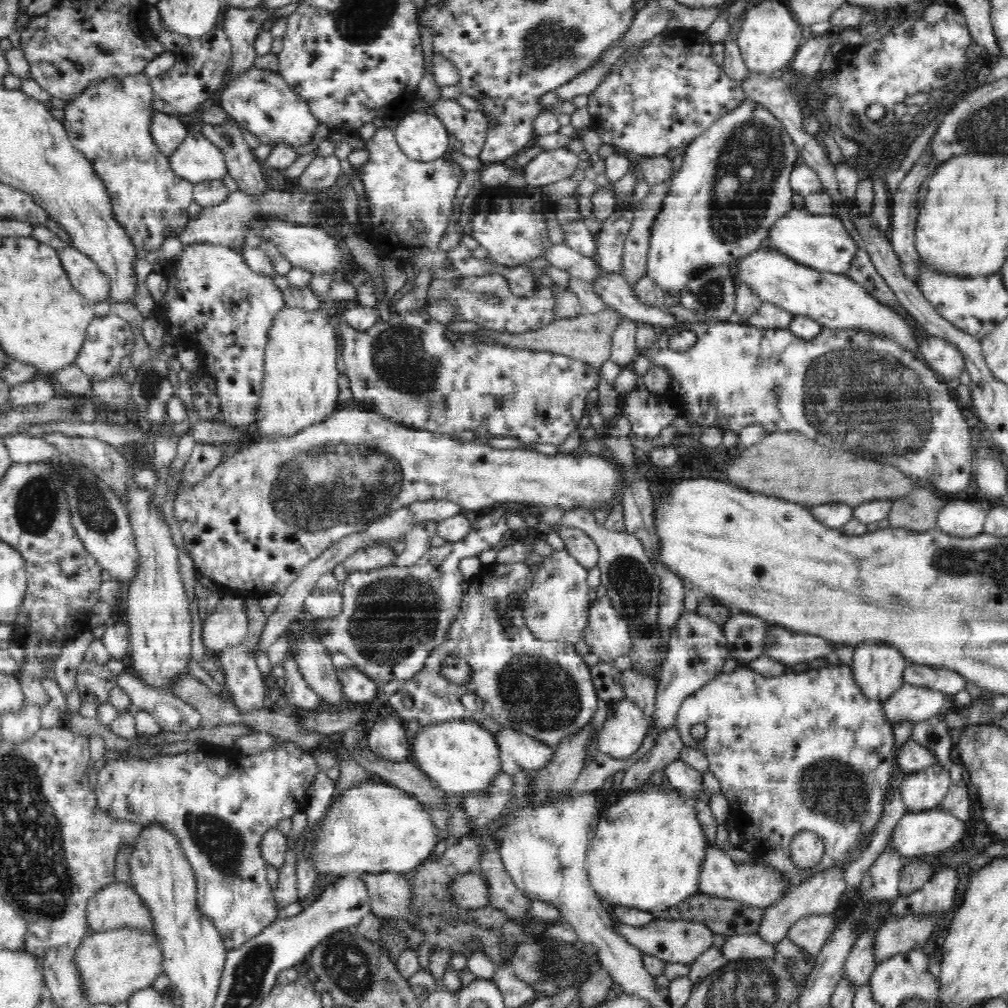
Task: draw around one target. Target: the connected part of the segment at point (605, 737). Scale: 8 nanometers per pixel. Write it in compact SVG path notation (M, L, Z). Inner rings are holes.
M628 699L610 707L610 718L600 734L599 752L614 759L631 757L647 739L647 719Z

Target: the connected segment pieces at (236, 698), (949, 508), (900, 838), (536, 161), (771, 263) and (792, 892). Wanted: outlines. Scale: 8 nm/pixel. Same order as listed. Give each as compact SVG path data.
M245 644L228 650L220 661L227 678L225 686L233 693L231 701L242 710L258 710L267 707L269 683L247 648Z
M952 500L938 515L936 529L954 538L976 538L984 533L987 511L980 501Z
M938 808L906 814L896 827L890 843L904 858L928 854L941 855L946 851L950 852L956 844L960 844L964 840L964 834L966 834L966 821L954 816L951 812Z
M565 148L552 152L540 152L523 169L525 188L542 190L550 184L558 184L575 174L579 157L566 152Z
M760 248L743 257L732 269L736 288L746 287L762 303L774 305L792 316L809 316L828 328L871 328L897 340L910 351L917 346L908 323L896 314L894 308L879 303L846 274L816 270L768 248Z
M841 870L826 872L826 874L818 873L817 875L810 877L799 887L789 888L788 893L784 898L767 908L767 913L764 915L757 935L764 940L766 944L774 946L774 944L780 944L780 942L784 942L784 940L788 938L790 929L801 918L814 913L834 912L834 910L840 906L842 896L848 892L843 876L844 874Z

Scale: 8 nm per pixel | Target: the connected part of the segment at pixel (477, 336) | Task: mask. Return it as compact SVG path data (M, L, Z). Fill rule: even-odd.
M604 308L596 313L583 313L571 319L562 319L540 330L524 334L510 334L500 331L480 331L458 333L456 339L470 339L478 345L498 345L504 349L524 350L530 352L546 352L582 360L600 369L604 362L610 360L611 340L616 328L626 320L625 316L615 308Z

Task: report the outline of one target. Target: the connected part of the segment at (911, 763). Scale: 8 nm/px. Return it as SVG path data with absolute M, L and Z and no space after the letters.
M912 738L904 740L898 748L895 748L894 758L897 770L904 777L909 776L909 774L916 774L936 762L932 753L926 747L918 745Z

